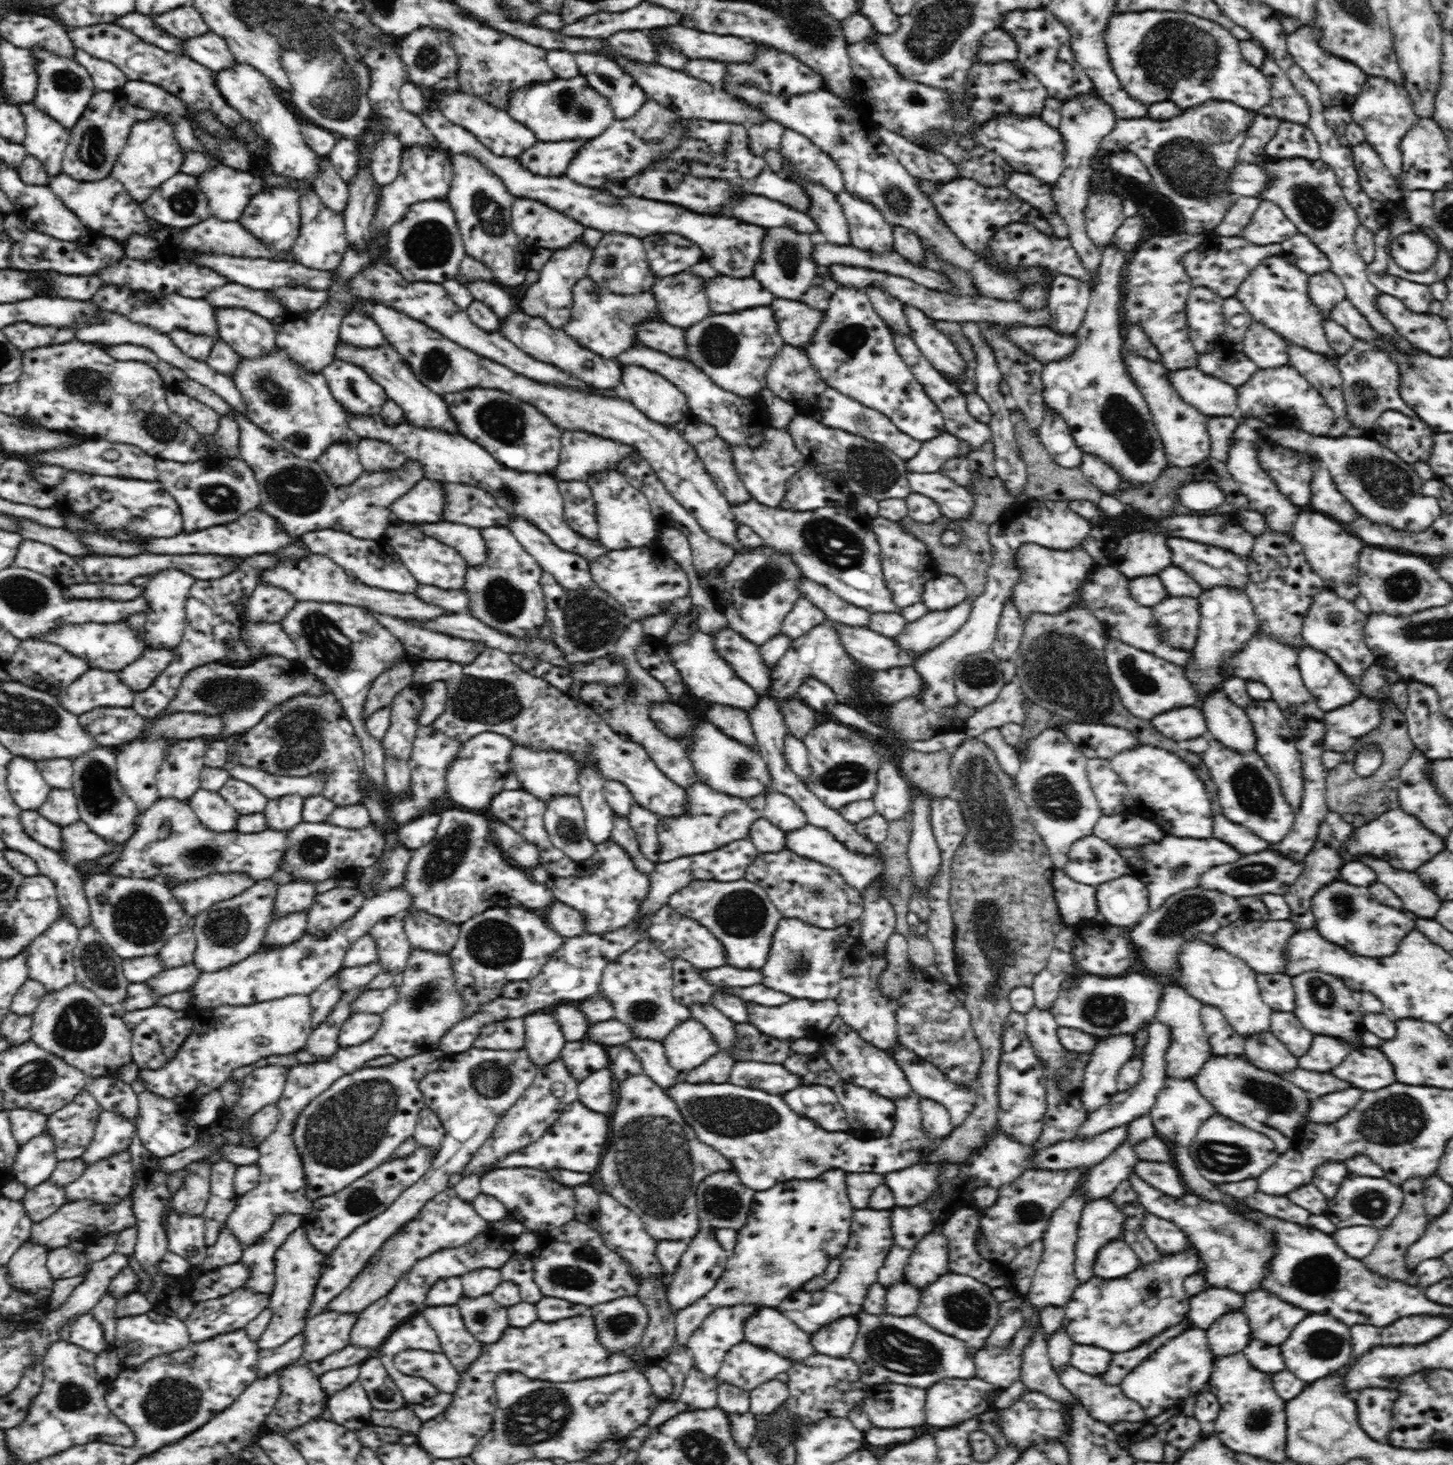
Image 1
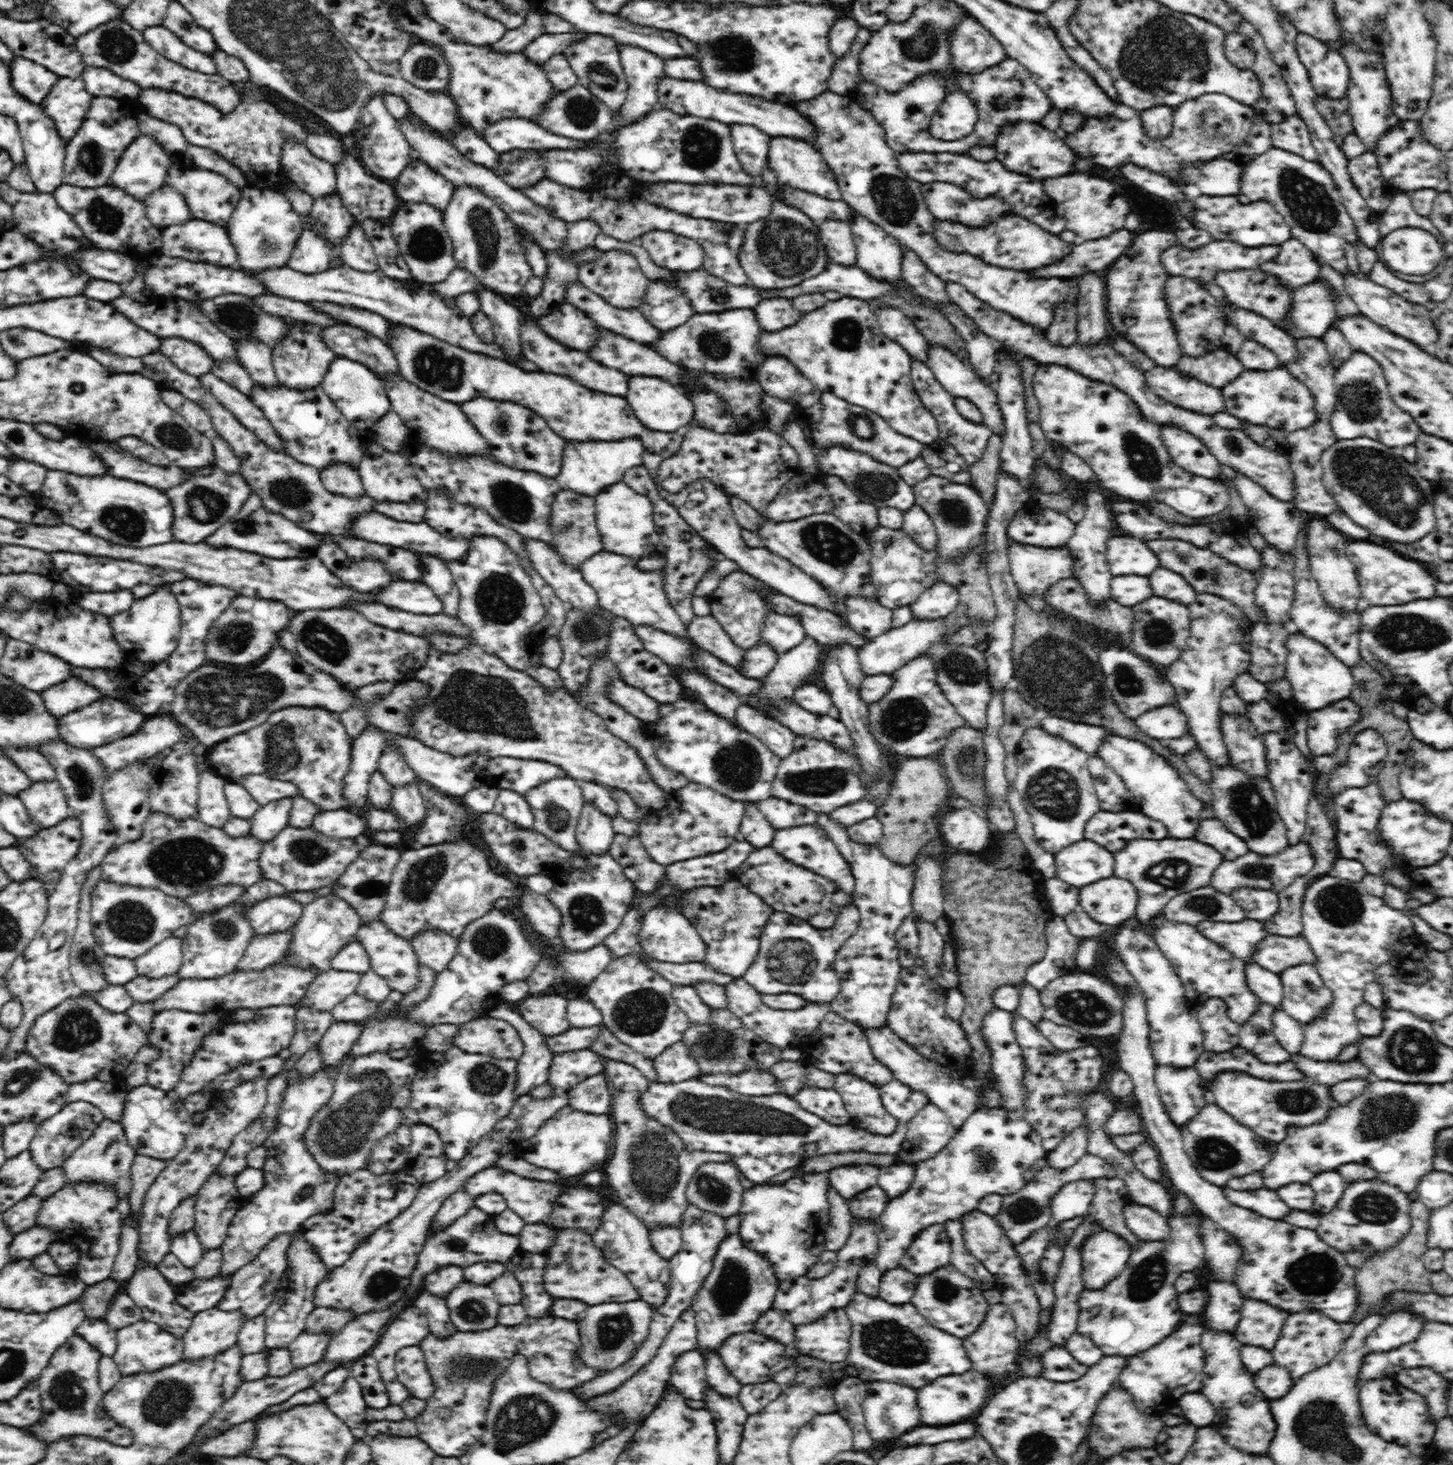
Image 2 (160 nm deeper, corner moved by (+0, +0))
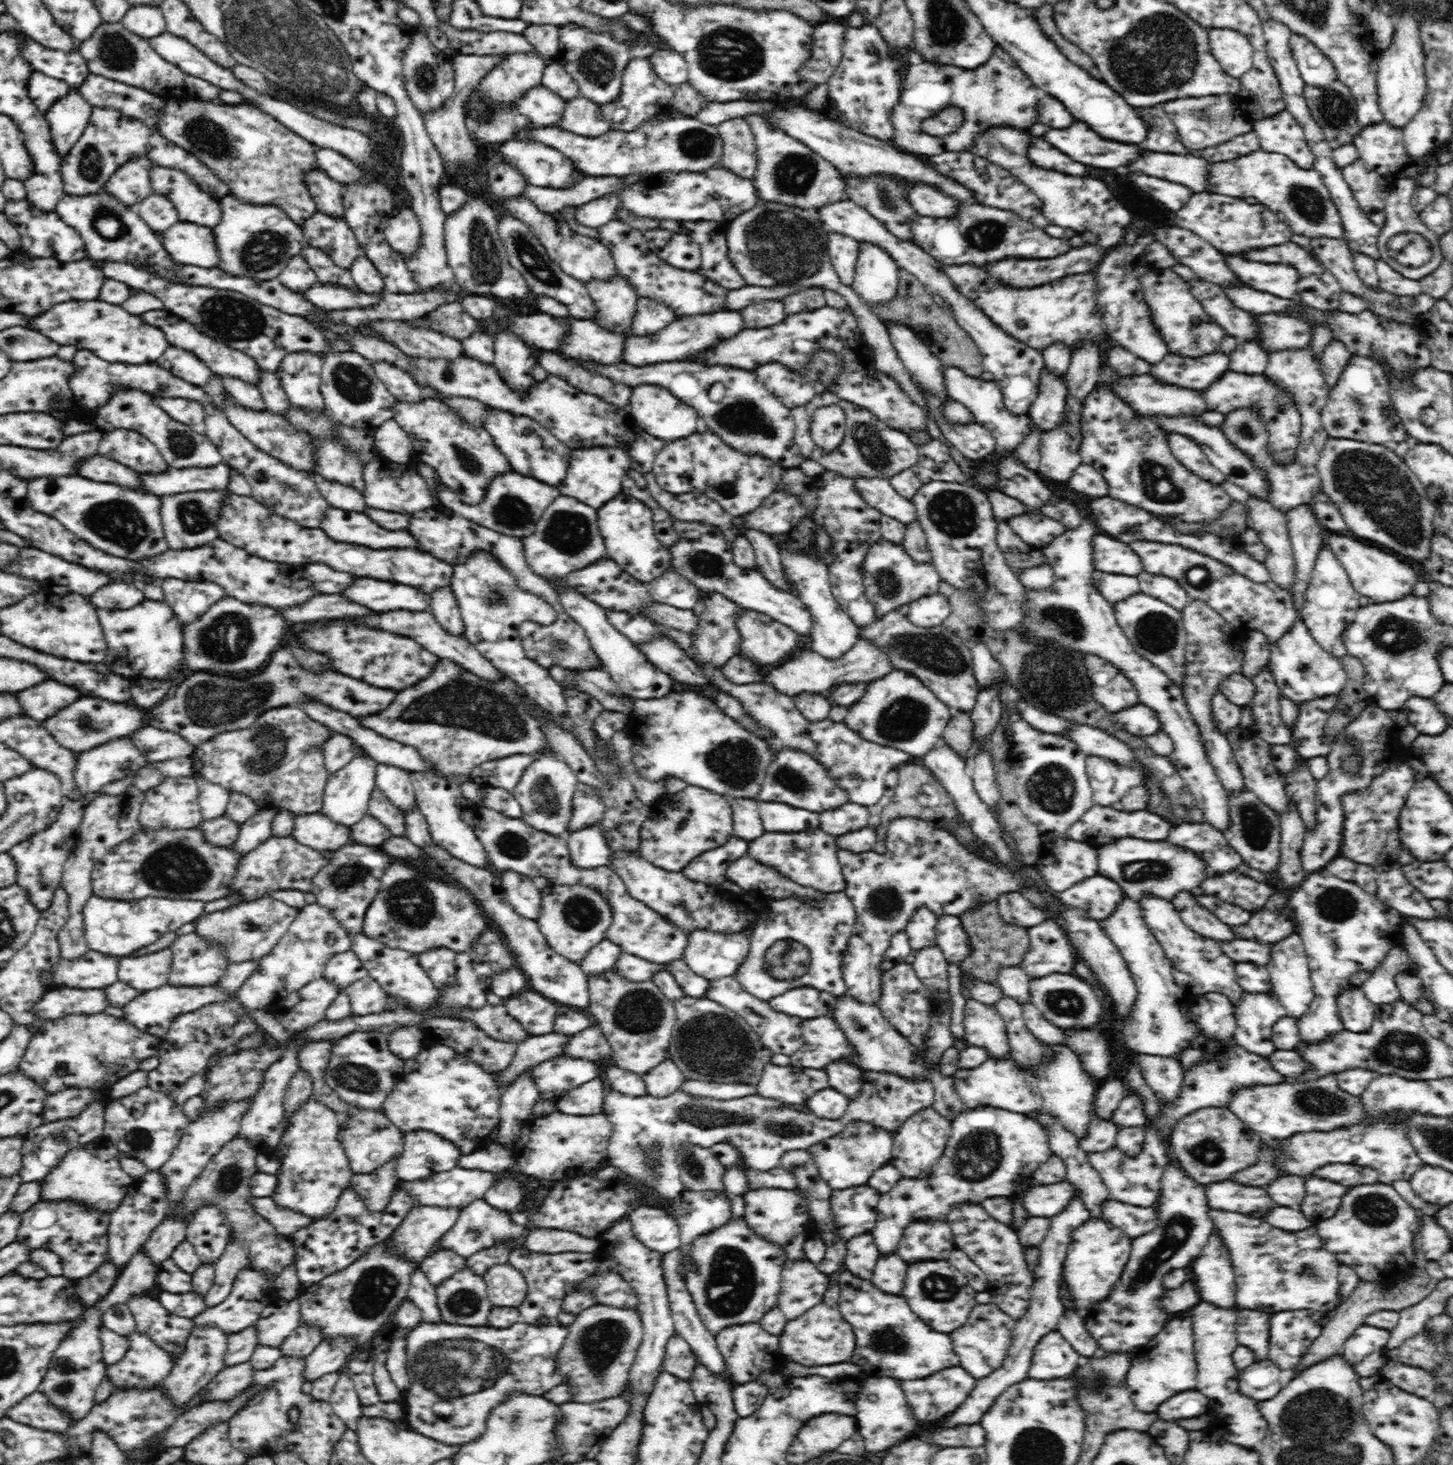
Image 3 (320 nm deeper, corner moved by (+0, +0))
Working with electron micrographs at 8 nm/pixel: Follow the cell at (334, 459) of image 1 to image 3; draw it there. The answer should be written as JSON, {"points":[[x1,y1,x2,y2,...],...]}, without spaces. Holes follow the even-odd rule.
{"points":[[316,472,312,474,312,478,320,490,320,494,326,498,326,502,330,506,346,510,346,512,363,512,367,507,364,495,359,490,330,481]]}

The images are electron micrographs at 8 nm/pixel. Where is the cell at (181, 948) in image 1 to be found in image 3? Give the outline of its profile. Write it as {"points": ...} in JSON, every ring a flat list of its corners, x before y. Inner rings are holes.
{"points":[[164,948,146,956,121,957,117,970,118,981,136,990,152,990,166,985,172,964,172,951]]}

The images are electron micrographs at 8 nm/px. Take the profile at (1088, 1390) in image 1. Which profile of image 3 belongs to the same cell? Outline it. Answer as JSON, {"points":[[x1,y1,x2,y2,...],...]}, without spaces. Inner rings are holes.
{"points":[[1058,1332,1042,1335,1034,1346,1028,1378,1034,1380,1064,1379,1082,1363,1074,1347]]}

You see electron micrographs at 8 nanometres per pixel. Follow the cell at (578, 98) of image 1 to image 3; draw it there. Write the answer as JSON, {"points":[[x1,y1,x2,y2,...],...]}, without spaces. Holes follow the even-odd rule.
{"points":[[582,95,566,100,566,108,558,127,576,135,594,138,608,132,610,123,604,118,599,104]]}

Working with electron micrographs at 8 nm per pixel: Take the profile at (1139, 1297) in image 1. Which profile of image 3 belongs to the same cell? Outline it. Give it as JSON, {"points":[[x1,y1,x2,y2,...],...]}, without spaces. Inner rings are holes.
{"points":[[1169,1163,1165,1166,1161,1184,1161,1195,1158,1198,1158,1222,1154,1232,1148,1232,1139,1236,1132,1242,1132,1252,1130,1253,1130,1262,1126,1264,1124,1274,1120,1276,1118,1284,1114,1284,1114,1288,1106,1300,1092,1304,1092,1307,1083,1313,1084,1325,1094,1340,1098,1342,1100,1352,1113,1353,1116,1351,1134,1352,1141,1344,1146,1344,1150,1337,1156,1336,1162,1328,1166,1326,1166,1320,1170,1320,1170,1314,1166,1314,1164,1310,1158,1308,1158,1300,1156,1296,1164,1294,1162,1288,1162,1276,1168,1274,1174,1268,1186,1268,1192,1264,1192,1260,1202,1252,1206,1240,1208,1240,1208,1232,1212,1234,1212,1220,1208,1216,1208,1206,1206,1206,1206,1196,1204,1196,1204,1185,1198,1184,1183,1167,1176,1163]]}

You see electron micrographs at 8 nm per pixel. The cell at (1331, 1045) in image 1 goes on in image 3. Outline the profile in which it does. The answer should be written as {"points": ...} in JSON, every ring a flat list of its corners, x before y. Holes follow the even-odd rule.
{"points":[[1314,872,1314,876,1306,875,1306,878,1302,881,1302,884,1298,890,1291,892,1289,896,1289,905,1292,907,1294,911,1294,921,1299,924,1298,935,1302,939,1303,945,1305,946,1305,951,1307,954,1309,969,1310,969,1310,978,1313,984,1314,989,1314,998,1310,1003,1309,1009,1301,1016,1297,1018,1297,1025,1299,1028,1299,1033,1302,1041,1306,1041,1306,1043,1317,1043,1319,1040,1325,1039,1326,1036,1334,1034,1335,1032,1340,1032,1344,1030,1341,1018,1338,1016,1337,1009,1337,996,1340,990,1345,988,1354,988,1353,984,1349,981,1349,978,1356,971,1372,971,1376,970,1381,965,1383,958,1388,954,1388,951,1393,946,1403,946,1403,915,1398,912,1395,908,1384,904,1376,894,1367,893,1365,889,1360,888,1358,884,1352,880,1342,880,1338,878,1338,876,1330,876,1330,874,1326,874,1326,872]]}

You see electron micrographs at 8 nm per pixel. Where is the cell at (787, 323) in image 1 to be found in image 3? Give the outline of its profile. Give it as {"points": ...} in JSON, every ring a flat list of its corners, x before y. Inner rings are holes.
{"points":[[778,300,756,301,750,306,742,308,739,312,742,315,743,326,746,329,774,326,787,317,782,302]]}

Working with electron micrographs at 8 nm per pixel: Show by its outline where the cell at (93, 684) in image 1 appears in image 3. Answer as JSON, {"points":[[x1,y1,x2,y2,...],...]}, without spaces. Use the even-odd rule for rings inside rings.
{"points":[[46,680,32,688,20,690,16,693,20,709,34,721,42,723,52,716,56,716,62,708,78,700,78,692,74,688,68,688,62,682]]}

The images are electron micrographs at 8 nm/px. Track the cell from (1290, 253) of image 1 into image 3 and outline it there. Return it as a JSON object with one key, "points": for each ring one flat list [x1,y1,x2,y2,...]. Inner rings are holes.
{"points":[[1240,255,1225,256,1225,263,1238,280,1254,290,1285,299,1296,298,1300,274,1293,266,1249,261]]}

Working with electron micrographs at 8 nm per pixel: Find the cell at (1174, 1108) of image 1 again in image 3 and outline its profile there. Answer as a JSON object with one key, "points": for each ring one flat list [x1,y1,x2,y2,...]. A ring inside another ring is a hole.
{"points":[[1137,1053,1135,1062,1137,1062,1146,1084,1163,1103,1175,1101,1181,1091,1186,1072,1176,1058]]}

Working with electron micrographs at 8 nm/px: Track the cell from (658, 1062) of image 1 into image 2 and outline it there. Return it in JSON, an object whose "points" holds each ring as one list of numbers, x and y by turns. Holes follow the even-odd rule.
{"points":[[607,1028,602,1029,589,1048,592,1052,610,1060,620,1060,634,1066,650,1081,655,1081,657,1074,653,1060,620,1042]]}

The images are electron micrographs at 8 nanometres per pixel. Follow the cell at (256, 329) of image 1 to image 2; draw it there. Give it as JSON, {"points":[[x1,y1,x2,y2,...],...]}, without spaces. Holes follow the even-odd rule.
{"points":[[248,338,244,342,234,342,238,361,250,373,252,380,262,388,279,386,273,367,273,349,267,344]]}

